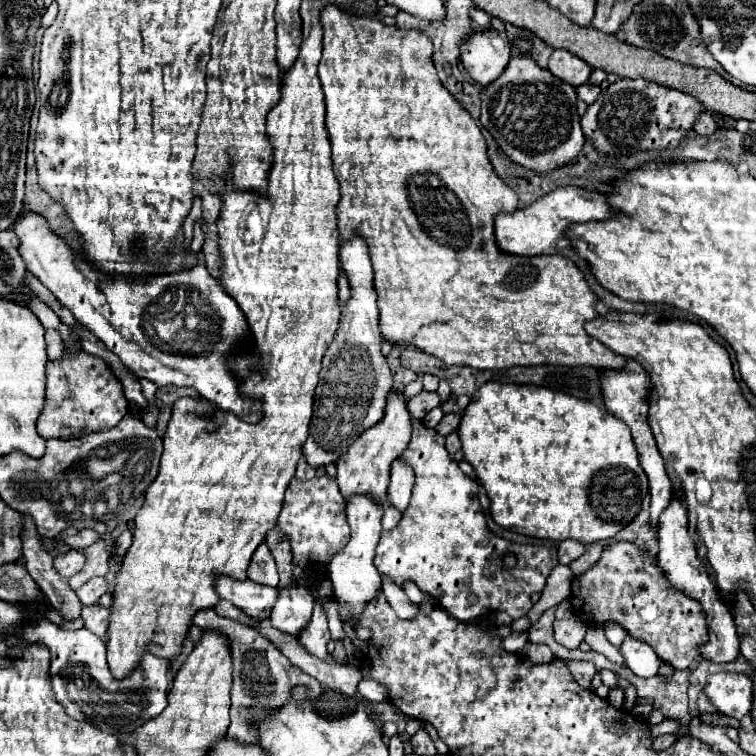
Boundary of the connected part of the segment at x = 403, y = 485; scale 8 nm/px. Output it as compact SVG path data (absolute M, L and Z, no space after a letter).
M396 460L392 462L392 472L390 472L390 486L388 486L388 502L396 506L400 512L408 508L410 502L410 492L414 486L414 472L408 468L406 462Z

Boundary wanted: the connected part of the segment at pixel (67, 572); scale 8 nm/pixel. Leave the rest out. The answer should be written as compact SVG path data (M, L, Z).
M68 550L60 556L56 556L54 564L56 564L56 572L60 572L60 576L70 578L76 572L80 572L80 568L84 566L84 554L78 550Z

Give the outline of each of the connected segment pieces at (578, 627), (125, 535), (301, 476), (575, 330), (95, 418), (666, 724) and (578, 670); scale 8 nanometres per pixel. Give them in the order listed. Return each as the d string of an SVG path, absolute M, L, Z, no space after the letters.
M568 618L568 620L556 620L554 622L554 638L560 646L564 646L568 650L576 650L580 646L586 630L588 630L586 624L582 624L578 618Z
M126 528L126 530L118 536L118 540L116 540L116 556L122 558L122 556L126 554L126 550L130 548L130 544L132 544L132 534L130 534L130 530Z
M302 456L298 461L295 477L299 480L309 480L315 477L316 470L312 468Z
M328 4L322 8L322 60L320 60L320 80L322 90L326 94L326 128L330 134L332 144L332 160L334 160L334 174L340 184L340 202L336 206L338 216L338 230L340 238L346 240L354 234L360 234L370 248L370 258L374 266L374 288L378 292L378 310L380 310L380 330L382 338L390 342L404 342L414 344L418 350L424 350L444 364L464 364L478 370L494 370L494 368L512 368L512 366L540 366L540 364L554 364L554 366L592 366L592 368L620 368L624 358L614 354L596 338L588 336L584 324L594 320L596 314L596 294L588 288L582 272L574 266L572 260L550 254L550 256L534 256L534 258L520 258L500 252L494 240L494 216L496 212L514 212L520 202L516 192L504 184L498 174L494 172L488 154L486 154L486 140L472 120L470 112L460 106L460 102L442 86L434 62L432 62L432 40L422 30L402 30L398 26L388 26L378 18L364 18L354 16L336 4Z
M78 352L70 360L50 362L46 368L46 406L38 418L38 434L50 438L80 438L92 432L114 428L128 414L128 400L104 360Z
M666 718L662 724L650 726L652 736L660 736L660 734L676 734L678 730L680 730L680 722L678 722L678 720L670 720L670 718Z
M570 662L568 668L582 688L592 688L590 682L592 682L592 676L596 674L596 668L592 662Z

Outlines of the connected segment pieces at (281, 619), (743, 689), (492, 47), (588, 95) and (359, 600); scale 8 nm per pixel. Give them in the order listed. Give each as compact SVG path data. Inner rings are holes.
M288 584L278 590L278 600L272 608L272 626L286 632L286 634L298 634L312 616L316 600L310 592L310 588L298 586L298 584Z
M720 672L708 676L704 694L718 712L740 720L752 708L752 678L748 674Z
M494 28L488 30L474 30L468 38L460 40L460 62L466 68L466 72L482 86L488 86L490 82L494 82L504 68L510 62L510 44L504 32L498 32Z
M582 84L576 88L578 98L584 100L586 104L592 104L598 96L600 96L600 86L592 86L592 84Z
M352 496L352 500L346 504L346 516L350 524L350 540L348 544L330 560L328 564L328 578L334 584L334 600L340 604L338 616L344 624L356 628L356 620L364 612L364 604L376 600L376 596L382 592L382 578L374 566L374 550L380 540L380 520L382 520L384 508L376 504L368 496Z

